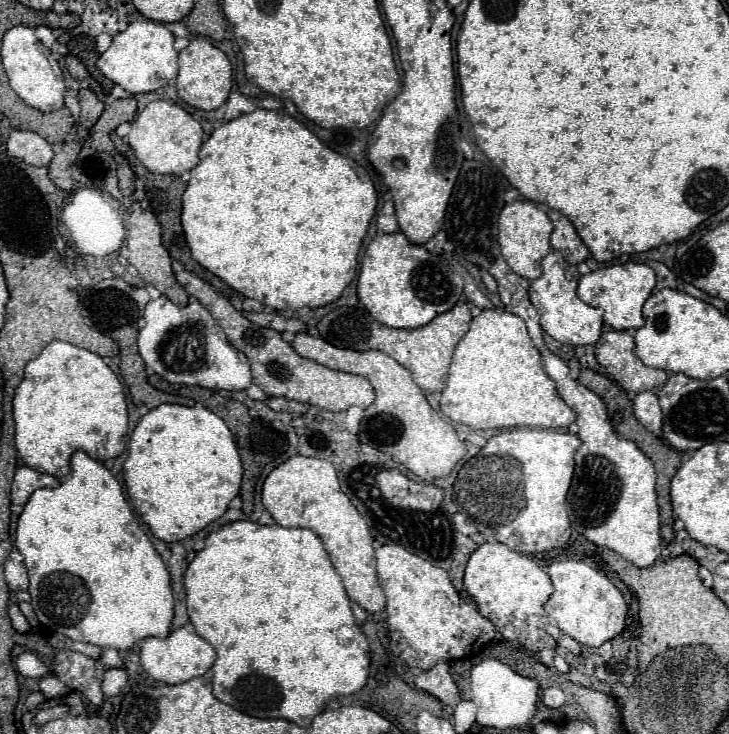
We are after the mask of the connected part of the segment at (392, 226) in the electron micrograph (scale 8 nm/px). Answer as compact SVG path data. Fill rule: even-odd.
M386 203L384 209L380 211L378 219L376 219L376 225L378 229L382 229L384 233L394 233L398 231L398 221L396 221L396 213L392 209L392 203Z

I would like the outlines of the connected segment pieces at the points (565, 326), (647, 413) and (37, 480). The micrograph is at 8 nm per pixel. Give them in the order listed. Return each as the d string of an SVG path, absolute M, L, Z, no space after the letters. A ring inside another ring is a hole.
M550 251L542 261L542 275L530 283L530 301L540 315L540 327L556 341L564 345L594 345L602 333L602 313L598 307L586 305L578 295L578 271L570 267L560 251ZM566 271L574 273L574 279L566 279Z
M642 391L642 393L636 395L634 415L648 431L652 431L656 435L661 434L663 415L660 403L658 403L658 397L654 393Z
M18 467L16 469L16 475L14 475L14 481L12 481L12 491L10 491L10 497L12 497L12 503L16 505L26 505L28 497L36 491L36 489L42 489L42 487L58 487L60 481L52 475L44 475L32 467Z

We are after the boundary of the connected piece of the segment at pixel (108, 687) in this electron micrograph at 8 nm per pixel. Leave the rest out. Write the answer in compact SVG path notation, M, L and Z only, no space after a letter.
M106 669L104 681L102 681L102 693L104 697L118 695L128 683L128 675L124 669Z

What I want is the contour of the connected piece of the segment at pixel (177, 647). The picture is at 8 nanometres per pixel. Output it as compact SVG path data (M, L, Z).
M186 627L174 629L166 639L160 637L146 637L140 641L140 663L146 669L146 673L150 677L154 677L156 681L162 683L182 683L188 679L194 679L198 675L206 675L208 669L214 665L216 661L216 651L214 647L204 641L198 633L188 631Z

